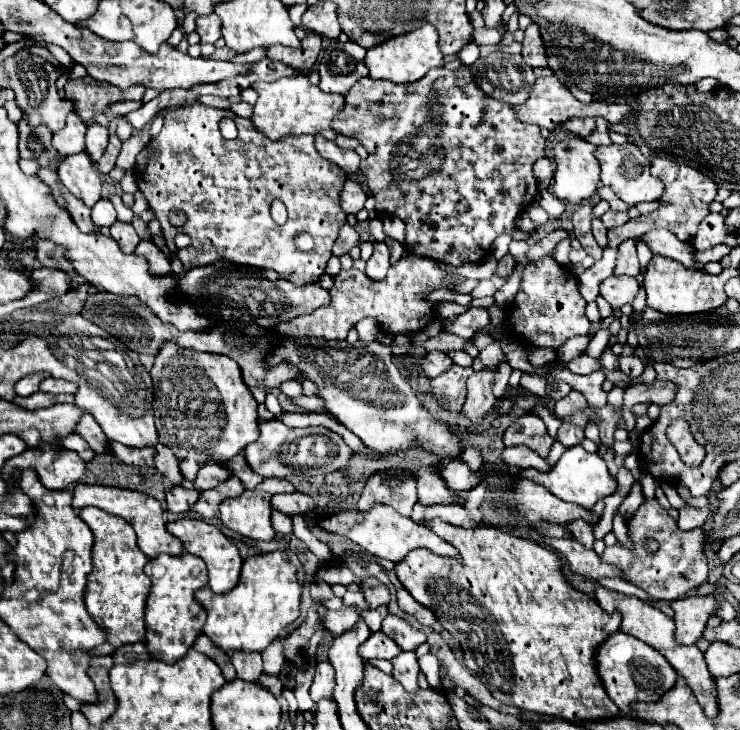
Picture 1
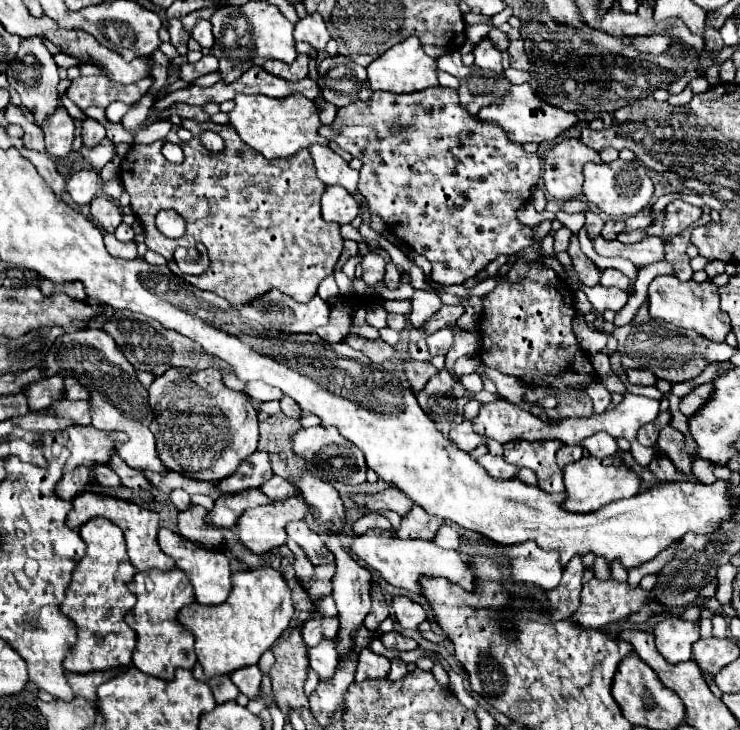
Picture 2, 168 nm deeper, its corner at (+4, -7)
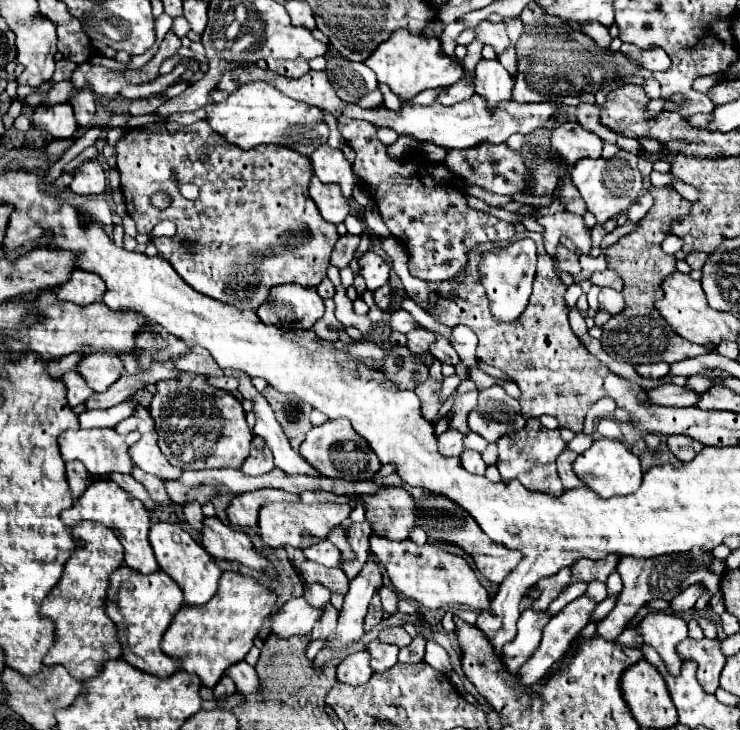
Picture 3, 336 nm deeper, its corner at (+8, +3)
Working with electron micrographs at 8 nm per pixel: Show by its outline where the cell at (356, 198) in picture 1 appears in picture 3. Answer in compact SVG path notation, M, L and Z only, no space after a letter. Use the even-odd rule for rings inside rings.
M315 175L311 177L309 195L313 197L319 213L329 223L343 223L343 219L349 215L349 201L343 197L339 185L333 183L321 183Z

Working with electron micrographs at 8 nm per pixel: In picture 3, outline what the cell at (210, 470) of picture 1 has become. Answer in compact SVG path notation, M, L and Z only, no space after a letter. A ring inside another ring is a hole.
M253 437L253 445L251 445L251 453L249 457L245 459L243 467L241 467L241 473L245 475L263 475L267 471L271 471L275 465L273 465L273 457L271 457L271 451L267 449L263 437Z

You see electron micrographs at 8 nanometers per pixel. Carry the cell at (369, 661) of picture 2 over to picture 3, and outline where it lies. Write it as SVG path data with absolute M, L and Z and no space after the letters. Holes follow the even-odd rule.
M367 649L347 655L337 667L337 681L349 685L363 685L373 673L369 661L371 661L371 653Z

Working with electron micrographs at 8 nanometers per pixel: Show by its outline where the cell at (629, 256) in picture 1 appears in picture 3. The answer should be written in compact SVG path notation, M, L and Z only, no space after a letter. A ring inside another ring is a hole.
M605 269L601 273L593 273L591 275L591 283L599 285L599 287L607 285L607 287L613 287L613 289L621 289L623 287L623 279L615 271L611 271L611 269Z

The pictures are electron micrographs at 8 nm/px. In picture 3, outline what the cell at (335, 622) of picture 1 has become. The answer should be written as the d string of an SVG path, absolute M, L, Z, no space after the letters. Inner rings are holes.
M305 597L289 599L279 613L275 613L271 631L277 637L293 637L311 633L313 625L321 619L321 609L313 607Z

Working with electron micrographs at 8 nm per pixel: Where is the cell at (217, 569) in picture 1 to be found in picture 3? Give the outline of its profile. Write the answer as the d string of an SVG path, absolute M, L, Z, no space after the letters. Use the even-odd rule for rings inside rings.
M159 521L159 523L151 525L149 543L155 551L159 567L181 585L187 605L203 605L211 597L215 597L219 577L221 577L221 569L217 567L215 559L187 531L183 531L177 523Z

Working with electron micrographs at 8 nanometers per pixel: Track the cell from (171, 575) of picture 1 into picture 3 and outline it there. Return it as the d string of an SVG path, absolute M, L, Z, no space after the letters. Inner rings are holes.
M121 565L111 575L107 605L109 605L107 613L115 621L115 625L119 629L119 639L123 641L123 653L125 653L123 659L125 661L129 661L137 669L143 669L157 677L169 677L169 675L181 671L181 661L175 657L167 657L161 651L163 633L165 633L167 625L171 623L171 617L179 611L179 605L183 605L181 587L165 571L143 575L127 565ZM115 591L117 591L117 605L115 605Z

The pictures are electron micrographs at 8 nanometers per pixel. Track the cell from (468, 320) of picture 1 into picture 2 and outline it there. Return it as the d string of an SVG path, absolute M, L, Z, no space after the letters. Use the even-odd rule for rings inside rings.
M443 327L437 333L427 337L427 347L429 347L429 353L433 357L435 355L445 355L451 345L453 345L453 333L451 333L449 327Z

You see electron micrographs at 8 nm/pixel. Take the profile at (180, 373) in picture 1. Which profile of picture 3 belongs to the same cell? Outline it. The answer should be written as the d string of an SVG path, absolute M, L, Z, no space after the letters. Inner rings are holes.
M159 383L155 387L157 393L151 399L149 411L159 433L159 447L169 457L171 465L191 471L223 467L239 469L239 465L243 465L253 431L249 429L241 401L235 395L203 383L201 391L187 389L187 397L159 397Z

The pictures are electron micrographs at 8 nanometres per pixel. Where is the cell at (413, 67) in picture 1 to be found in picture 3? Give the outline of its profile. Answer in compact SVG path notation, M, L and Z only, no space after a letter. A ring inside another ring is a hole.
M399 29L391 33L387 41L383 41L371 57L365 61L365 65L377 75L379 83L389 85L389 89L399 95L401 101L413 99L417 93L423 89L431 87L443 87L443 85L453 85L463 77L463 65L453 63L439 45L437 37L415 37L407 29Z

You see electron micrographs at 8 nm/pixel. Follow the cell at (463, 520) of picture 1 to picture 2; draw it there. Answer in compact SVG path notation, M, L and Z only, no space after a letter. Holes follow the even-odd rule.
M413 505L413 509L401 517L401 527L395 529L399 539L425 539L433 541L435 531L443 525L443 519L429 515L423 507Z

